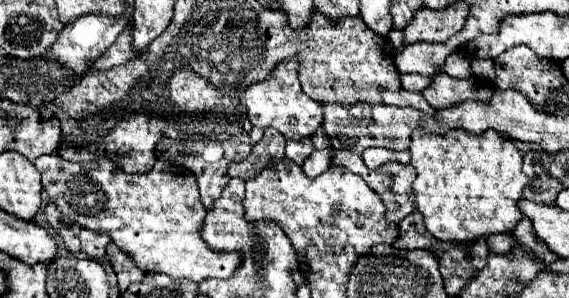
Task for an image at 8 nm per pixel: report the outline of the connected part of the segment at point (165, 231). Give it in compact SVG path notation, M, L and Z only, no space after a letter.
M42 156L34 164L42 174L42 186L46 194L64 216L68 216L74 224L80 224L86 230L110 234L112 242L120 246L126 254L130 254L138 262L138 266L142 266L142 270L146 270L148 274L160 272L168 274L174 280L190 278L192 282L202 282L204 278L224 280L230 278L242 262L242 256L238 252L218 252L202 240L200 230L206 218L206 210L200 202L198 182L194 174L186 168L180 168L164 160L156 160L150 174L130 176L122 174L122 170L118 170L112 162L106 162L106 158L98 158L86 164L74 164L62 160L60 156Z

